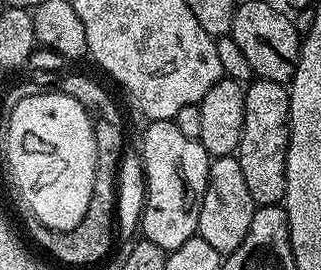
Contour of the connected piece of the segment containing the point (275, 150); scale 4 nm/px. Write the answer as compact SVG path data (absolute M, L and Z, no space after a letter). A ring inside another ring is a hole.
M255 78L245 88L244 129L236 157L258 207L273 207L286 197L286 154L290 140L290 93L285 83Z

